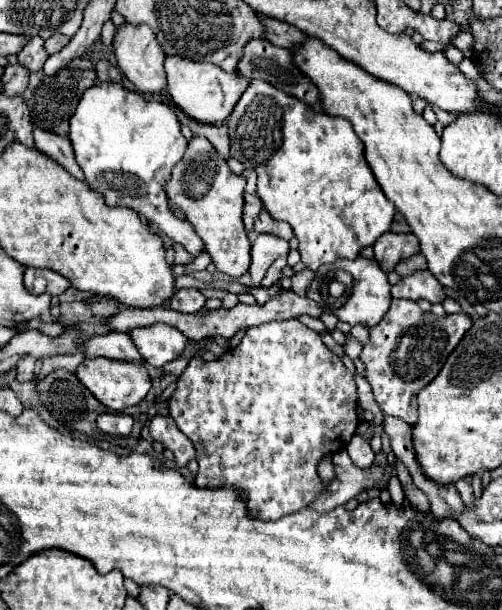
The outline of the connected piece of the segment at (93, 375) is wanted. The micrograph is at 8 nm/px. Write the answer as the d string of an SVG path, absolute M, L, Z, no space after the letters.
M88 358L84 360L76 370L78 380L112 412L124 412L126 408L138 404L144 400L144 396L150 390L150 376L142 364L128 364L128 362L116 362L108 358Z

